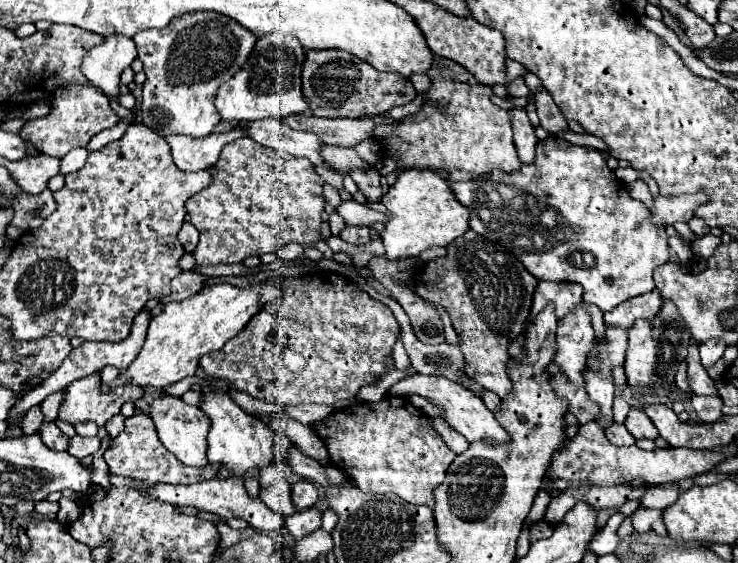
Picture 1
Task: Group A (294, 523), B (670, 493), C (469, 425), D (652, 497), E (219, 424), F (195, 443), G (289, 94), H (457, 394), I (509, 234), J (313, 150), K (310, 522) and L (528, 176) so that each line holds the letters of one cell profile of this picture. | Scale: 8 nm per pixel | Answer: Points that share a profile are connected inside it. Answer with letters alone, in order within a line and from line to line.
A K
B D
C H
E
F
G
I L
J

